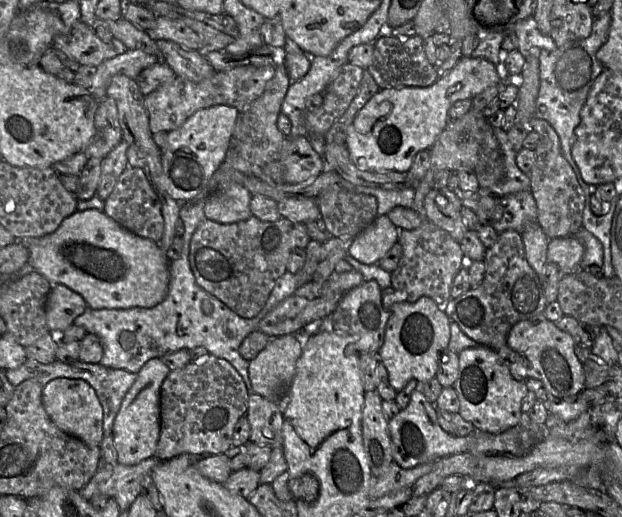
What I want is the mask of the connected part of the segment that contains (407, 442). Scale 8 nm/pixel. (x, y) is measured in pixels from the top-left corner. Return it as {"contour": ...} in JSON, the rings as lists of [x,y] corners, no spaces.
{"contour":[[[419,382],[411,394],[408,406],[388,420],[388,428],[392,441],[393,461],[403,468],[433,463],[440,458],[467,452],[474,443],[474,432],[464,437],[458,437],[445,432],[440,427],[436,404],[427,400]]]}

